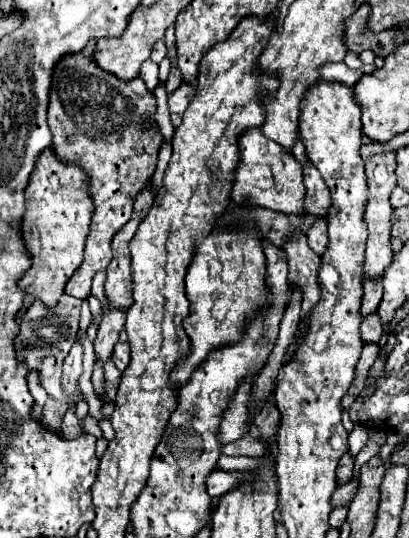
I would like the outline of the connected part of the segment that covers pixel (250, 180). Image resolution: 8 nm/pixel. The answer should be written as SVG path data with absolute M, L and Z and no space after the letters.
M248 128L248 132L242 132L238 148L240 164L234 172L232 200L236 204L262 206L284 214L302 214L302 198L306 188L302 184L302 164L292 156L292 152L280 148L274 140L268 140L262 128Z

